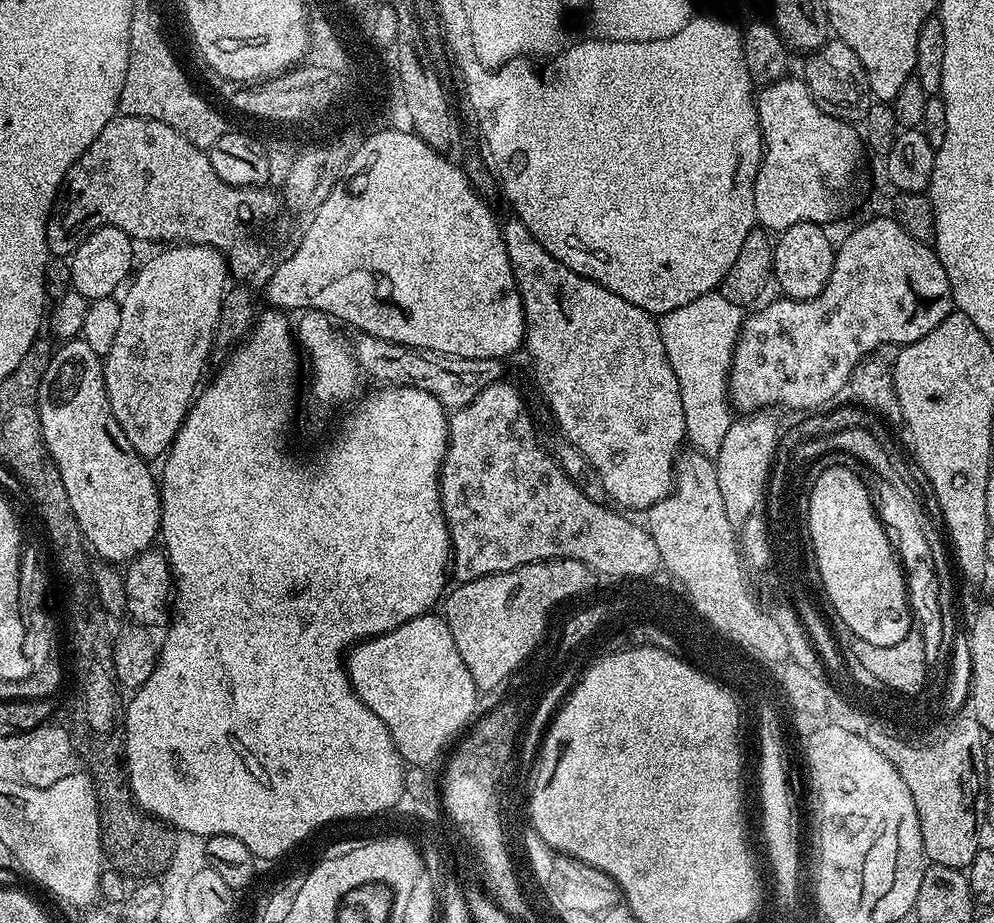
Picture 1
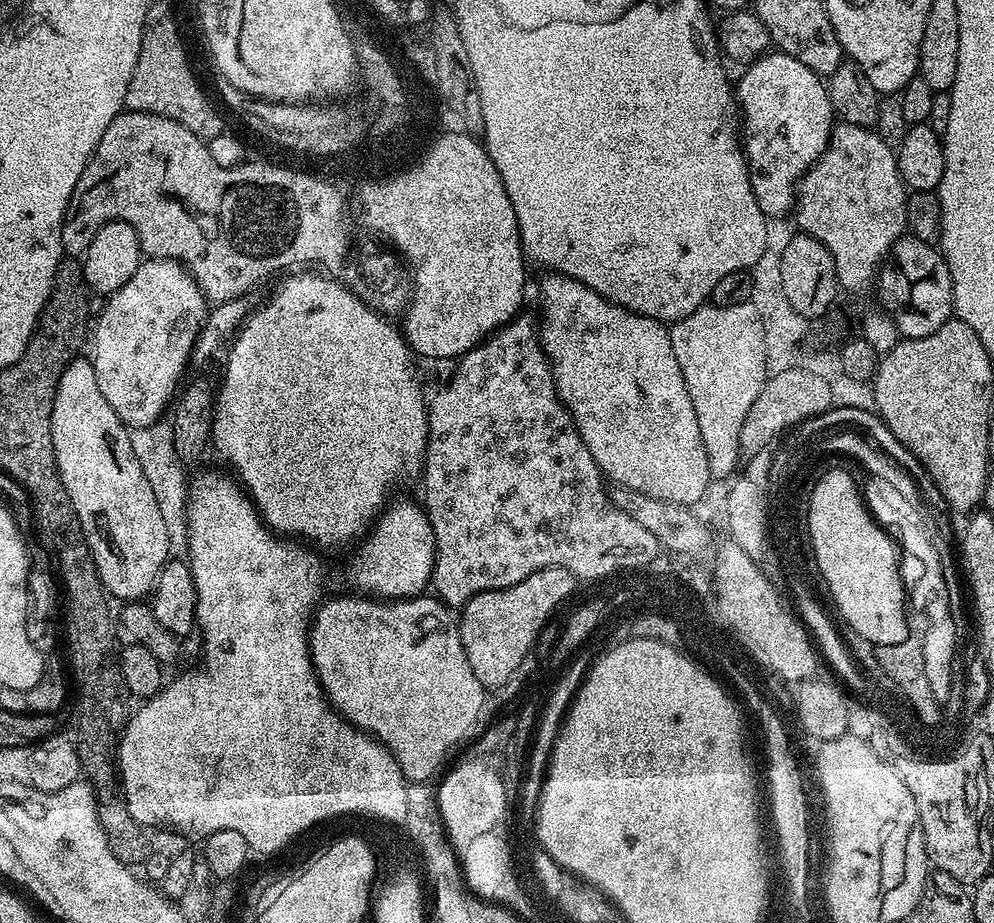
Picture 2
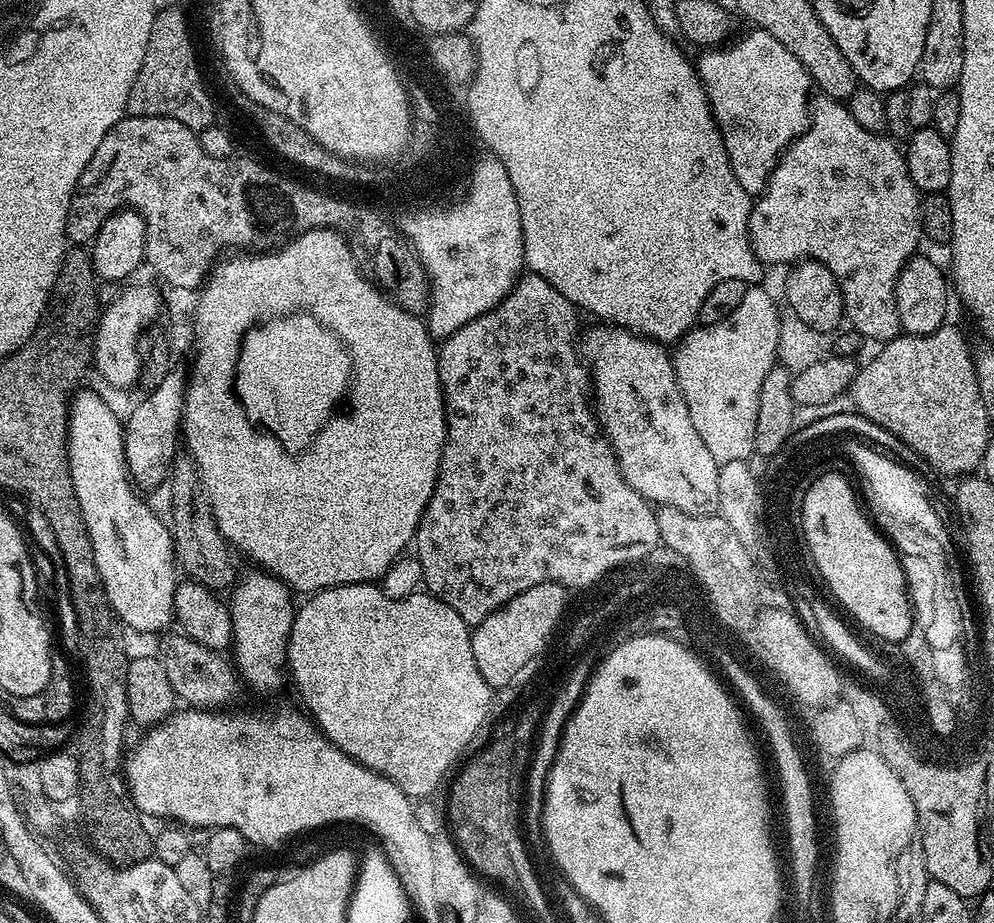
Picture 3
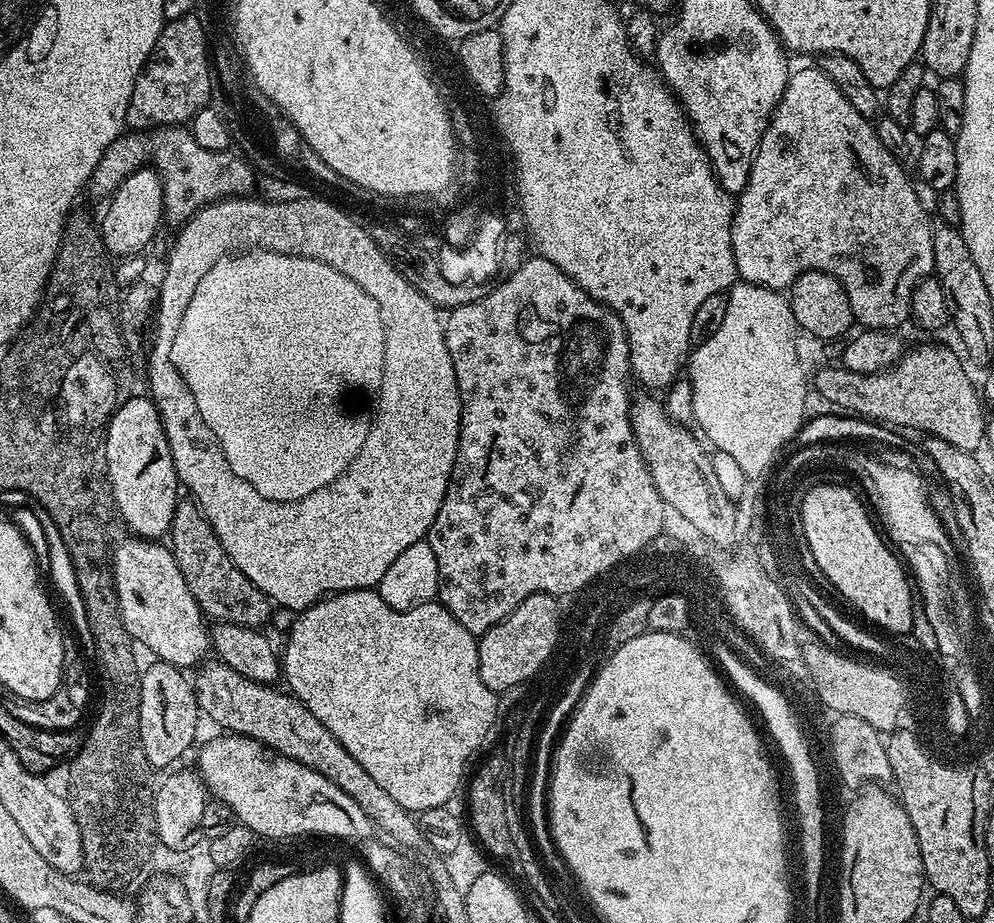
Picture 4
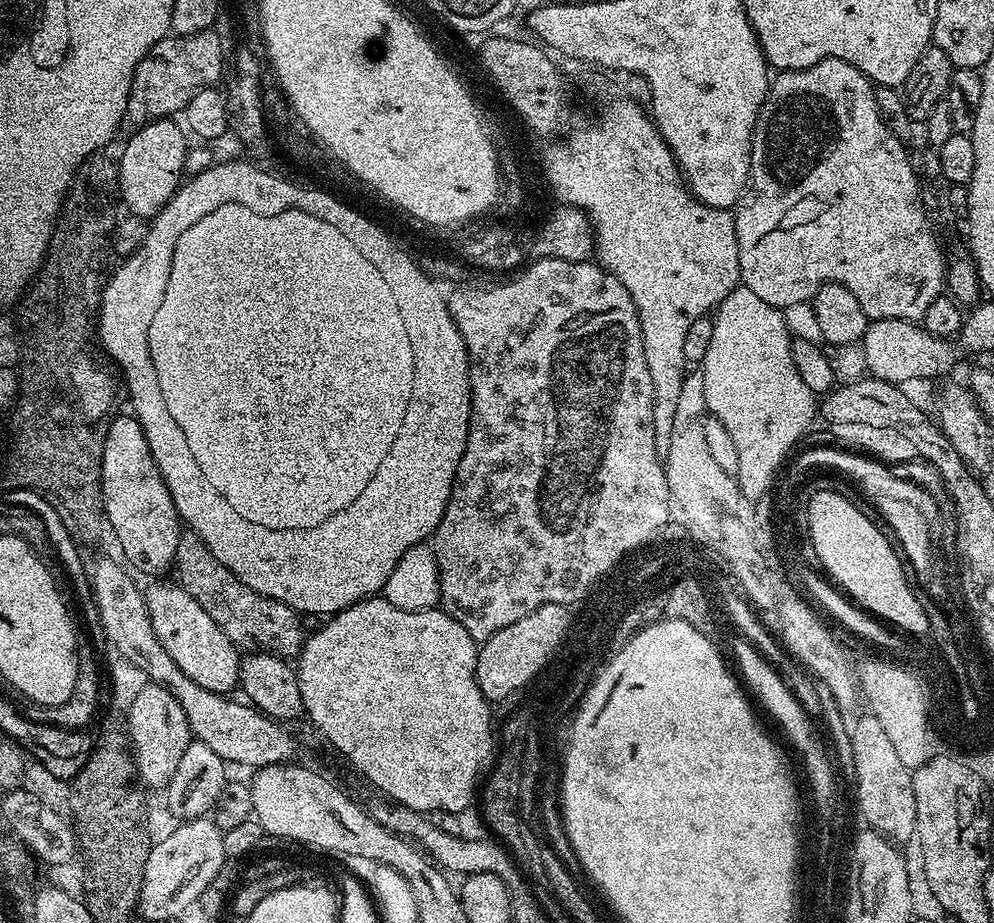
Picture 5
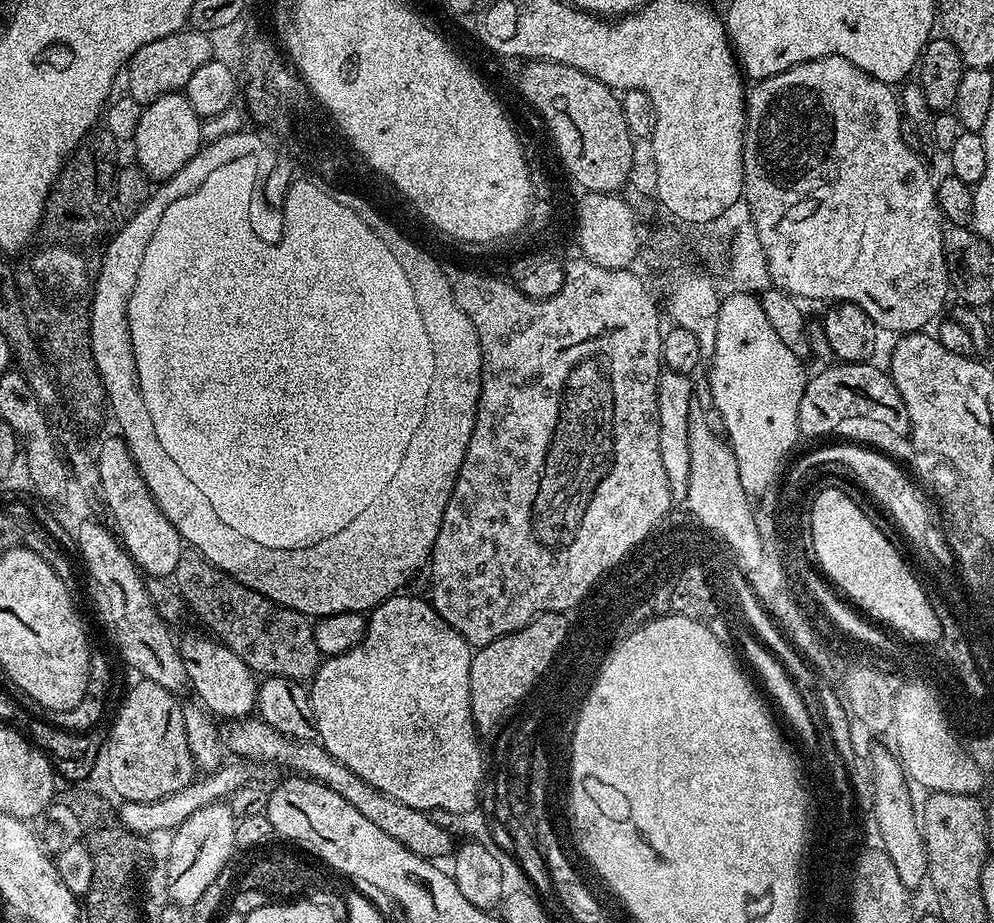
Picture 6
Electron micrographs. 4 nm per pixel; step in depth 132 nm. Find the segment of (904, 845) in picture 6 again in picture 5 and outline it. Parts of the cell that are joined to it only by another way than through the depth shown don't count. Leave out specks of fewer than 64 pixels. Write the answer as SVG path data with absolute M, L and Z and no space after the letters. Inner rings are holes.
M874 716L857 717L849 729L853 753L854 778L860 784L860 800L866 816L888 833L888 839L898 844L915 837L917 811L914 805L910 776L905 773L883 724Z

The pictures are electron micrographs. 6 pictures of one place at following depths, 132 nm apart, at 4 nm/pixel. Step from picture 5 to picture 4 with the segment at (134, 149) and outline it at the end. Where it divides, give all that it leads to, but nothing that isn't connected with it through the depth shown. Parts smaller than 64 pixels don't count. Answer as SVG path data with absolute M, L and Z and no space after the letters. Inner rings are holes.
M145 166L132 172L124 179L107 201L108 209L104 217L99 217L100 237L106 246L108 255L113 258L139 256L143 249L156 236L160 220L165 219L164 182L155 167ZM109 203L109 204L108 204Z

